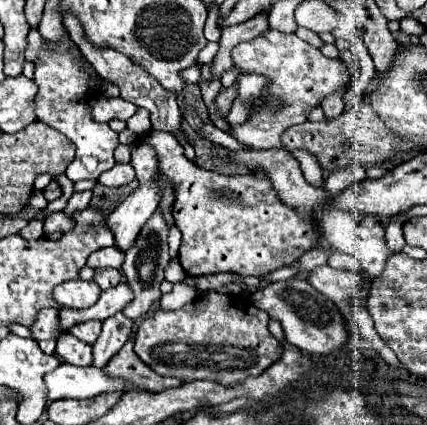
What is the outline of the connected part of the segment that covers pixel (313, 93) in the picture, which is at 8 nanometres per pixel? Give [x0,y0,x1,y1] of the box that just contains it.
[215,29,351,149]

